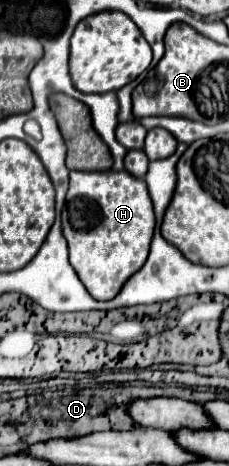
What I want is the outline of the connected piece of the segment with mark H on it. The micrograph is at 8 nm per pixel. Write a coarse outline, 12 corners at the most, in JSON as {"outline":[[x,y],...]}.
{"outline":[[71,172],[69,260],[111,300],[149,256],[143,178]]}

